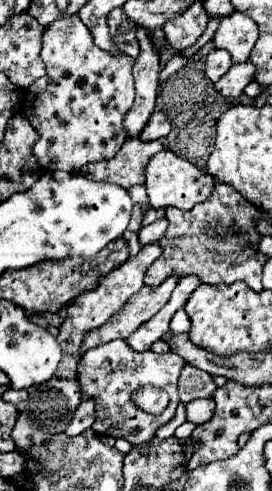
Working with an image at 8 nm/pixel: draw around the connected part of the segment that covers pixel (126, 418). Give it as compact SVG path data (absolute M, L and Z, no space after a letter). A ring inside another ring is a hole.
M116 339L112 343L104 343L104 345L98 345L90 351L86 351L78 363L78 383L80 383L82 399L84 401L92 399L96 405L96 421L94 421L92 429L98 435L126 439L130 445L148 443L154 437L156 429L174 417L174 411L180 403L176 383L178 383L178 375L184 365L186 363L182 359L178 359L176 353L166 353L166 355L158 355L154 351L138 353L122 339ZM142 385L160 387L170 395L170 403L164 413L148 415L148 413L134 407L130 397ZM134 427L138 427L140 433L132 433Z

